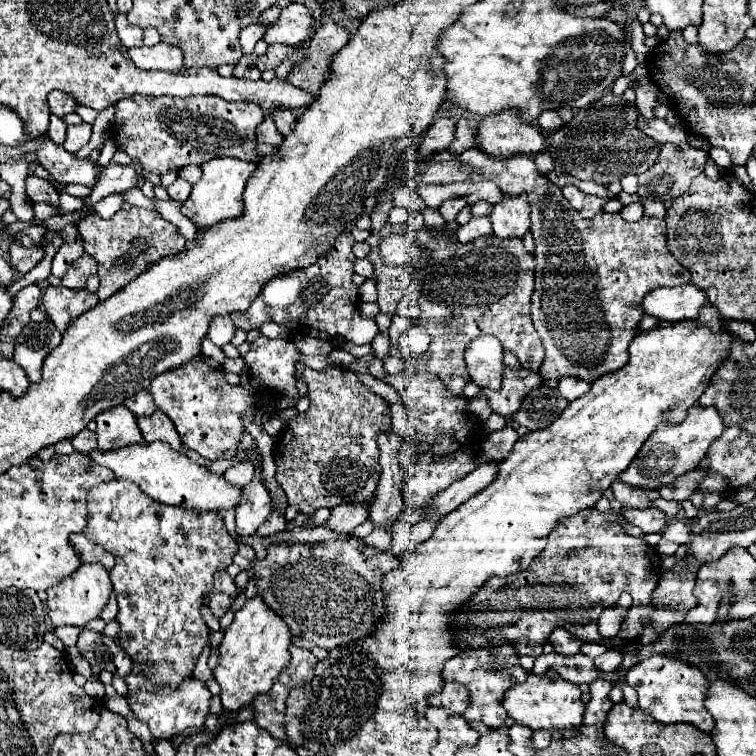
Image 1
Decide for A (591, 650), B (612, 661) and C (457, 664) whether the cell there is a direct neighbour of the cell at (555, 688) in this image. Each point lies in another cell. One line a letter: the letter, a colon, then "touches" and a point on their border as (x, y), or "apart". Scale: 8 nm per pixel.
A: apart
B: apart
C: touches (507, 691)

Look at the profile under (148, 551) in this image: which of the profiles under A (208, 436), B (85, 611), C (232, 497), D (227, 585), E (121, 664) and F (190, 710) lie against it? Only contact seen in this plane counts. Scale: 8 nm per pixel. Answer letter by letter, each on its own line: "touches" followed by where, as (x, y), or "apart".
A: apart
B: touches (110, 580)
C: touches (163, 502)
D: touches (213, 579)
E: touches (126, 655)
F: touches (161, 687)

